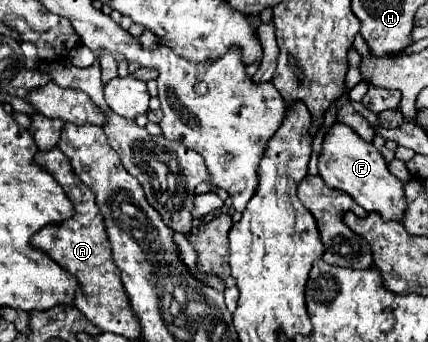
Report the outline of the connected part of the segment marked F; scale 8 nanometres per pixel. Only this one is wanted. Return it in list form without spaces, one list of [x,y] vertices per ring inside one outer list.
[[[333,123],[333,127],[325,133],[319,167],[319,175],[323,177],[327,187],[349,193],[365,211],[377,211],[385,221],[403,219],[403,183],[395,175],[391,175],[391,171],[387,169],[387,161],[373,147],[373,143],[361,139],[349,125]]]

